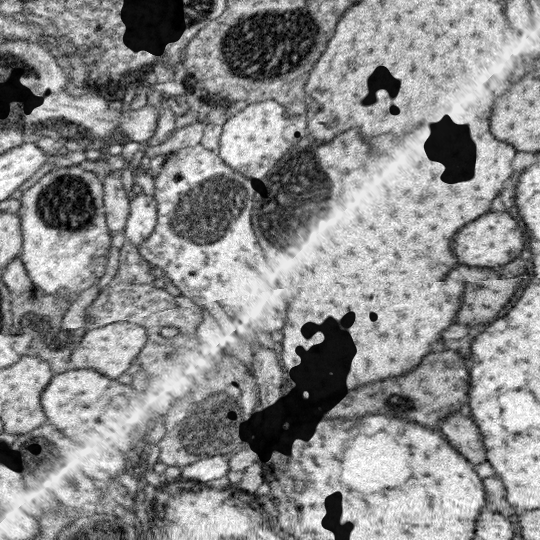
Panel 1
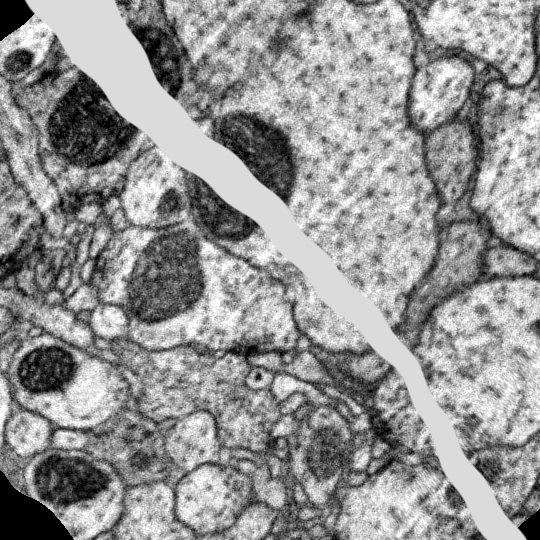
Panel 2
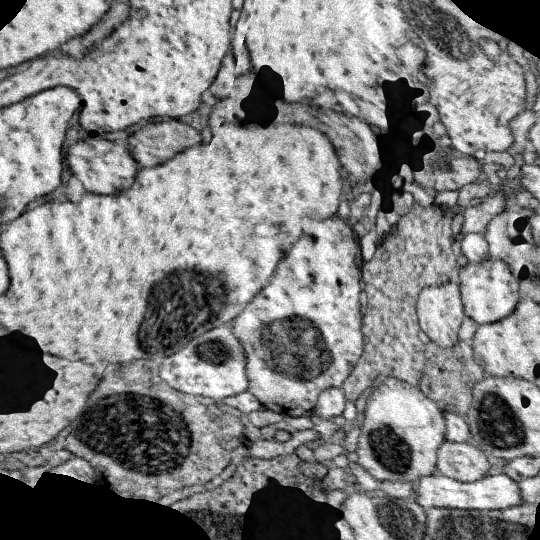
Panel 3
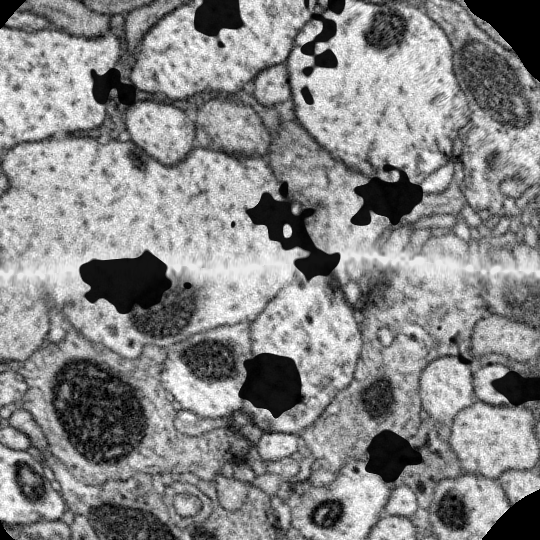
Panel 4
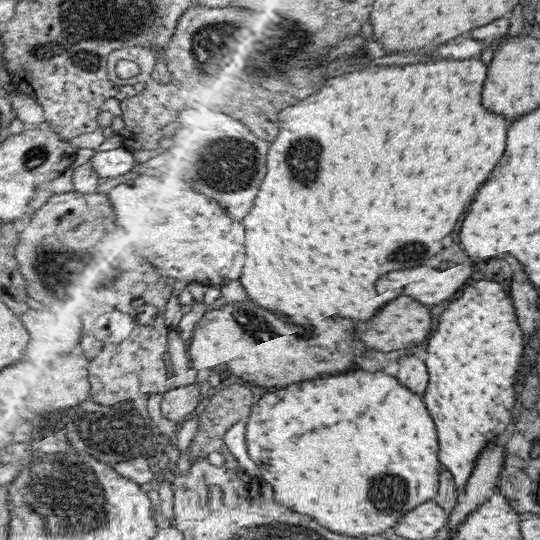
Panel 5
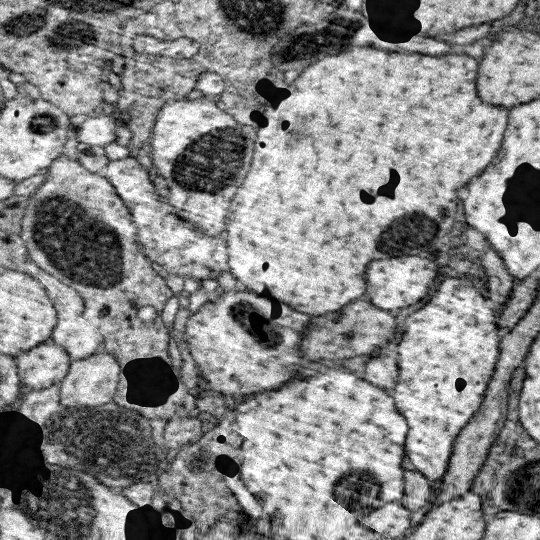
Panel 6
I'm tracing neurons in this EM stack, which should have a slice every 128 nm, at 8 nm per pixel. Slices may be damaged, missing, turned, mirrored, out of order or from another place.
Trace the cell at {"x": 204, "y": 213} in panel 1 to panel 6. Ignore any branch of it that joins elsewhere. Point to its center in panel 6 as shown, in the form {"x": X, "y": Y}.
{"x": 170, "y": 243}

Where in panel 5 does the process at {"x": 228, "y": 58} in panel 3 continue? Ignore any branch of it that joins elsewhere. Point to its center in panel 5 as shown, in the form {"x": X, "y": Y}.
{"x": 414, "y": 373}

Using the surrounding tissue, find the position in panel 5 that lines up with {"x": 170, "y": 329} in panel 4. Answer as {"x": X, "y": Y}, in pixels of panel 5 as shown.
{"x": 288, "y": 157}

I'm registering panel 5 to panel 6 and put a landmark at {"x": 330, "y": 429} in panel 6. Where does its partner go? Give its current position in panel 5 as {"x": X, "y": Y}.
{"x": 362, "y": 420}

